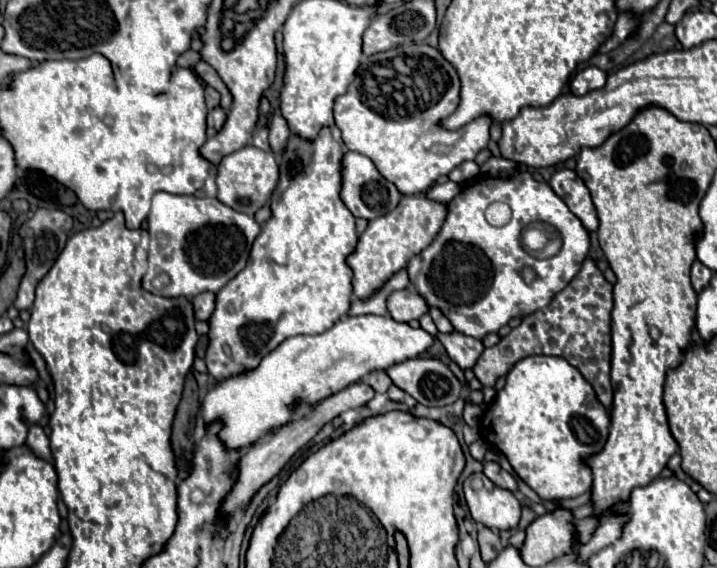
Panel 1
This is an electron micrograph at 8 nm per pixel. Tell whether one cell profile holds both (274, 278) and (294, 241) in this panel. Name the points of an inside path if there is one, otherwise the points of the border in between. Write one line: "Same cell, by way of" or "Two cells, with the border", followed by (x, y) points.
Same cell, by way of (275, 283), (287, 278)

